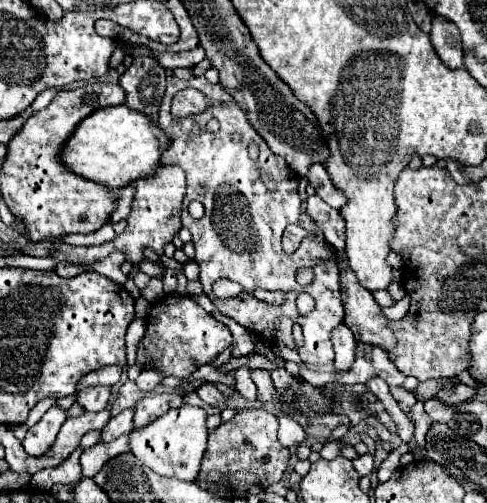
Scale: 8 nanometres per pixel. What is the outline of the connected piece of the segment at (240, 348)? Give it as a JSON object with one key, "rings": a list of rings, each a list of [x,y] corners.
{"rings":[[[213,311],[211,317],[224,323],[231,331],[233,336],[234,345],[233,351],[231,353],[231,360],[234,357],[241,357],[249,354],[254,350],[254,343],[251,337],[246,333],[243,326],[239,325],[233,319],[223,315],[219,311]]]}

